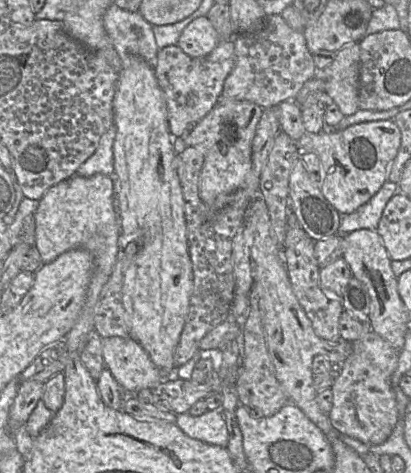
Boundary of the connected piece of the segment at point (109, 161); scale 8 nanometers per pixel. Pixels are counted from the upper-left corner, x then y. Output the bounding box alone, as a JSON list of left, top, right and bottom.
[77,125,116,177]

